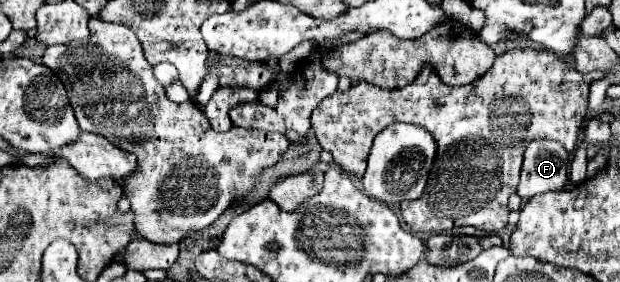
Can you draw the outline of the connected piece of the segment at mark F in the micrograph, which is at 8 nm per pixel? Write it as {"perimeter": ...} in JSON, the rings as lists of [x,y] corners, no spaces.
{"perimeter":[[[533,139],[525,149],[517,193],[523,199],[547,191],[561,191],[567,181],[567,151],[551,139]]]}

